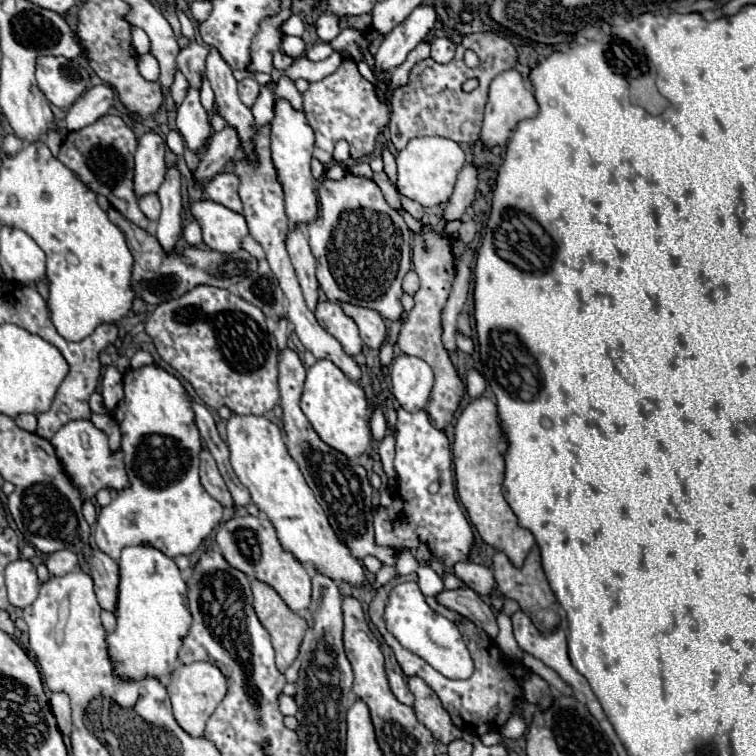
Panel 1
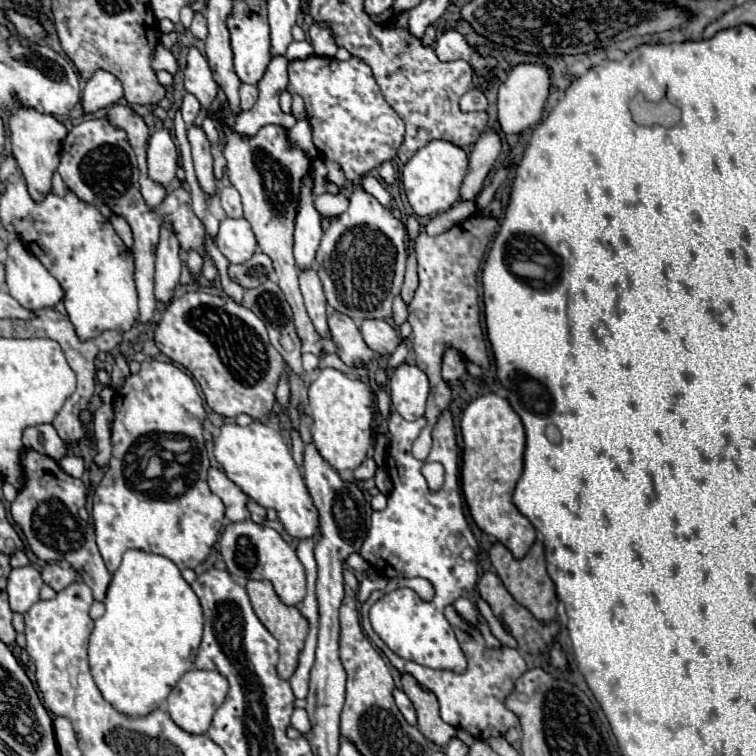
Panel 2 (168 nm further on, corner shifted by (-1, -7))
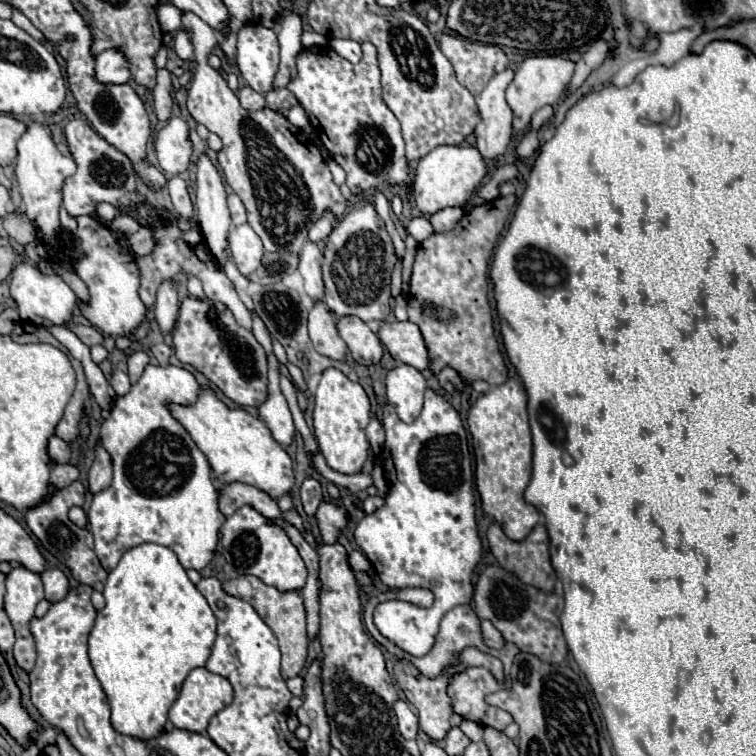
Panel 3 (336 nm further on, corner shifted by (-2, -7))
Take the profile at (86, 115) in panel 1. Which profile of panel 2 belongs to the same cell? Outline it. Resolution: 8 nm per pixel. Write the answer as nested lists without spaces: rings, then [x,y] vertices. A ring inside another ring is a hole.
[[[96,70],[96,74],[86,82],[82,106],[84,112],[96,112],[102,108],[110,108],[122,96],[122,84],[118,82],[118,78],[114,78],[114,74],[106,70]]]

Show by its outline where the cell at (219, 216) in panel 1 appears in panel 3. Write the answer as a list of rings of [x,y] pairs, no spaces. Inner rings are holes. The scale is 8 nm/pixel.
[[[249,224],[233,226],[233,230],[229,230],[229,238],[227,240],[229,240],[231,258],[235,260],[239,272],[243,276],[255,272],[257,266],[261,264],[263,244],[261,244],[259,236],[253,232],[253,228]]]

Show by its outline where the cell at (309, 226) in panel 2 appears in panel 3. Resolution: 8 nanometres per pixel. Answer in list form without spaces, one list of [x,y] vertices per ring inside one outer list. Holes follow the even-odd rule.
[[[305,242],[299,254],[299,272],[305,280],[305,292],[313,300],[321,300],[323,296],[323,280],[321,280],[321,260],[323,252],[315,242]]]

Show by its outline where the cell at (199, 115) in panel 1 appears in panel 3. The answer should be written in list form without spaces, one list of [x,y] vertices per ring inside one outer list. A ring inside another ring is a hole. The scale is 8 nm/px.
[[[201,154],[197,160],[197,182],[195,182],[195,206],[197,222],[209,252],[223,264],[227,254],[227,232],[231,228],[231,218],[225,202],[223,180],[213,166],[213,162]]]

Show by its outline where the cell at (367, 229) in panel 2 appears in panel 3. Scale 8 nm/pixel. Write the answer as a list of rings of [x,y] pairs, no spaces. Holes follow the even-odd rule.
[[[371,202],[349,210],[333,228],[325,244],[323,282],[325,304],[337,316],[359,316],[363,322],[385,320],[391,312],[391,272],[399,262],[385,222]]]

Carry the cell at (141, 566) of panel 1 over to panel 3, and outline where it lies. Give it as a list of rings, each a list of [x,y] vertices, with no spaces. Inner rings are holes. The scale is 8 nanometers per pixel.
[[[141,544],[127,550],[117,568],[109,572],[103,596],[107,604],[97,612],[95,626],[89,634],[89,660],[109,698],[113,728],[121,734],[147,740],[165,728],[167,712],[187,674],[197,666],[205,666],[217,622],[203,594],[187,578],[175,552],[159,544]]]

